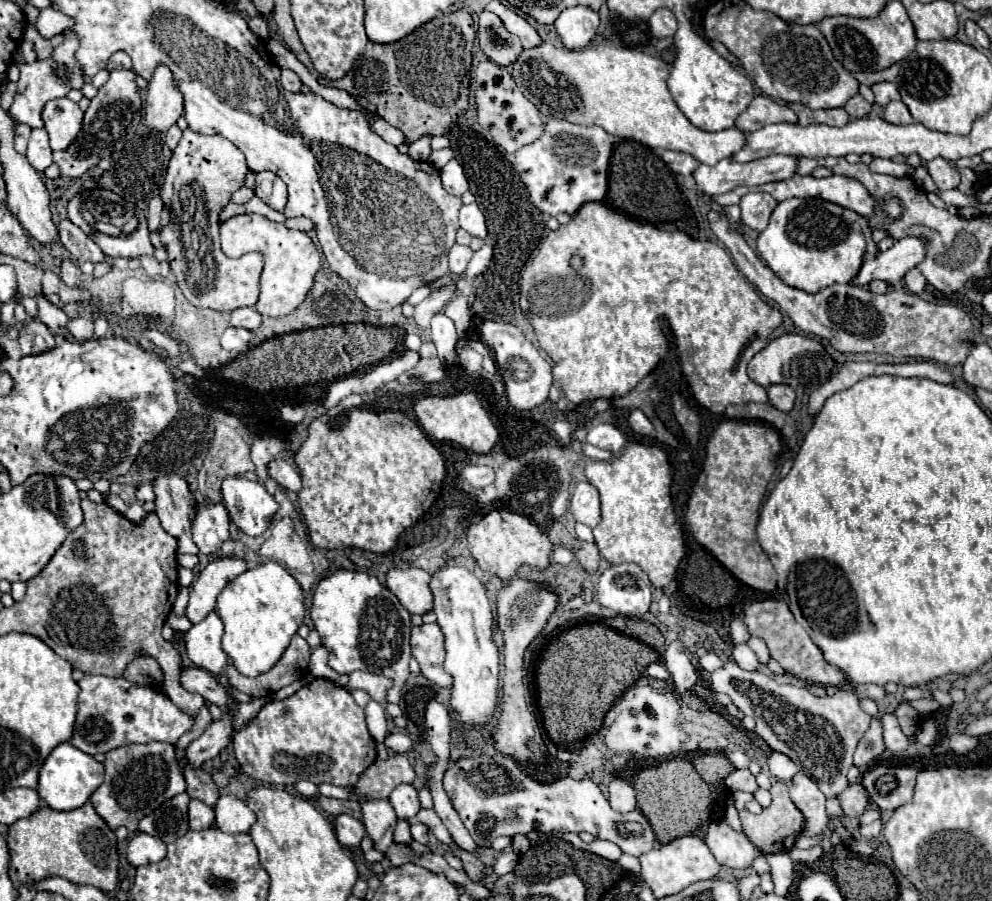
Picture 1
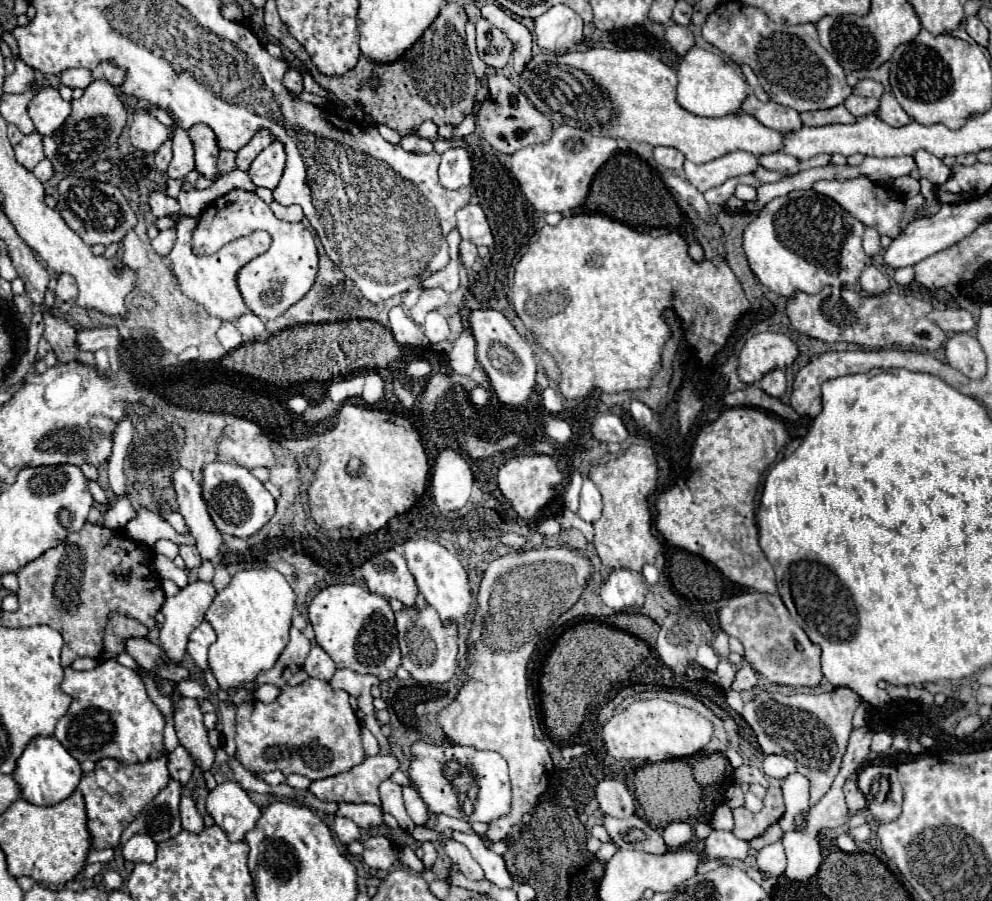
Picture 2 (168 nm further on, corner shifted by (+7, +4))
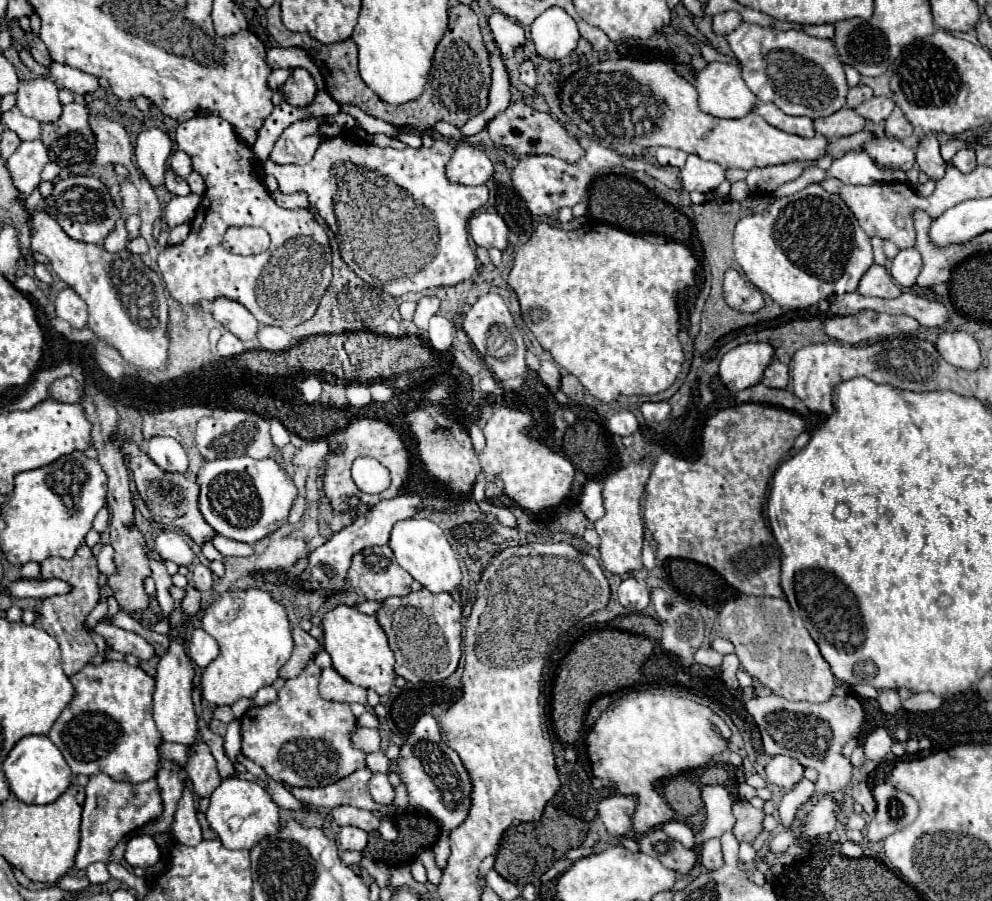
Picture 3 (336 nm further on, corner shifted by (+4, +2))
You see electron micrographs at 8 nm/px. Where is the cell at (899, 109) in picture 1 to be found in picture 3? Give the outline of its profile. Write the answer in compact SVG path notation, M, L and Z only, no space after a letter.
M896 107L896 109L892 111L892 115L884 121L884 131L886 131L886 135L892 137L892 139L904 141L904 139L908 139L908 137L914 133L914 127L908 123L908 119L904 117L904 113Z

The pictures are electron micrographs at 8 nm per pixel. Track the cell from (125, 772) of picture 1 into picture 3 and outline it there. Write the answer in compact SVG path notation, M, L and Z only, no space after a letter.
M104 773L90 777L86 785L86 803L84 803L82 825L80 825L80 849L76 853L74 865L68 871L68 875L86 869L90 863L108 861L110 851L116 847L116 843L122 837L136 831L138 827L144 827L152 819L160 817L160 811L162 811L162 799L160 799L160 789L156 785L156 779L132 785L132 783L116 783Z

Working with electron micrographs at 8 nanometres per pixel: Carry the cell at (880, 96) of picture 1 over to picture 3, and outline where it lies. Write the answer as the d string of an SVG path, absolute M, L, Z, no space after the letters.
M856 85L852 89L848 89L848 97L846 97L846 107L854 109L858 107L862 101L870 99L872 97L872 89L866 87L866 85Z

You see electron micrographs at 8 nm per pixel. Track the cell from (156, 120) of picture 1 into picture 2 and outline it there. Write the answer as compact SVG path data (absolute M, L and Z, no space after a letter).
M143 107L135 111L129 137L139 151L155 153L159 145L171 137L171 131L149 111L149 107Z

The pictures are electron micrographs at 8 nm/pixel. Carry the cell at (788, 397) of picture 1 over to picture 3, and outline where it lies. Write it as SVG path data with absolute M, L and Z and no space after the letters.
M772 361L766 371L764 371L764 377L762 377L762 383L766 387L774 387L774 389L784 389L788 385L788 365L780 363L780 361Z

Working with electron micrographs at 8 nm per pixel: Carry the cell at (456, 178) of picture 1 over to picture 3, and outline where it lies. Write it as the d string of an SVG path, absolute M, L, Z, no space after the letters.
M468 143L456 145L456 151L448 161L448 177L454 183L482 185L490 179L492 171L494 167L492 161L486 157L486 153Z

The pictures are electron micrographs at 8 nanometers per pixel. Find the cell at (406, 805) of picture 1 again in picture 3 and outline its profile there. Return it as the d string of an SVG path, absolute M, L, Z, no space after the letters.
M374 773L368 783L368 791L370 791L372 799L380 805L390 805L394 801L394 789L392 789L386 773Z

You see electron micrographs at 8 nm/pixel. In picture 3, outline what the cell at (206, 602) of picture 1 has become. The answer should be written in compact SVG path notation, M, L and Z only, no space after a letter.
M172 639L164 657L160 657L158 673L156 673L156 691L154 691L154 721L164 741L192 745L196 743L196 713L192 705L192 677L194 669L186 655L186 647L182 639Z

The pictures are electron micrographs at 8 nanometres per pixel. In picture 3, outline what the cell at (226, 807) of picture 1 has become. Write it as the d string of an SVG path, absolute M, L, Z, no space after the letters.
M228 777L210 795L210 807L206 811L210 827L218 833L226 849L246 849L250 851L258 841L276 833L280 829L280 807L272 801L270 793L256 781L246 781L240 777Z

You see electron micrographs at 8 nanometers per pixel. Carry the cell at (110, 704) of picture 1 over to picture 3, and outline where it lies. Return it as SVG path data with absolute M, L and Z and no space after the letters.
M104 661L100 665L86 665L82 671L74 673L70 681L76 689L76 697L68 705L68 709L64 709L62 715L56 719L48 737L62 751L66 763L72 769L72 775L92 777L98 773L106 773L114 781L134 785L152 779L158 771L158 745L162 741L152 717L152 693L156 685L154 677L150 677L140 667L128 665L126 661Z

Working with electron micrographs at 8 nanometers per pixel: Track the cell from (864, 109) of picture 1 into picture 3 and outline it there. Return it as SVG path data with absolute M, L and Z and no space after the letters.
M872 97L872 99L864 101L860 107L856 107L854 111L872 123L882 123L884 119L890 117L894 107L896 107L896 103L888 97Z

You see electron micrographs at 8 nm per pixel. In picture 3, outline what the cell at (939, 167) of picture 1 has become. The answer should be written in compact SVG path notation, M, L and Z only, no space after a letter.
M934 133L920 135L918 145L916 145L916 163L930 179L938 181L938 179L944 177L948 163L940 155L938 139L936 139Z

